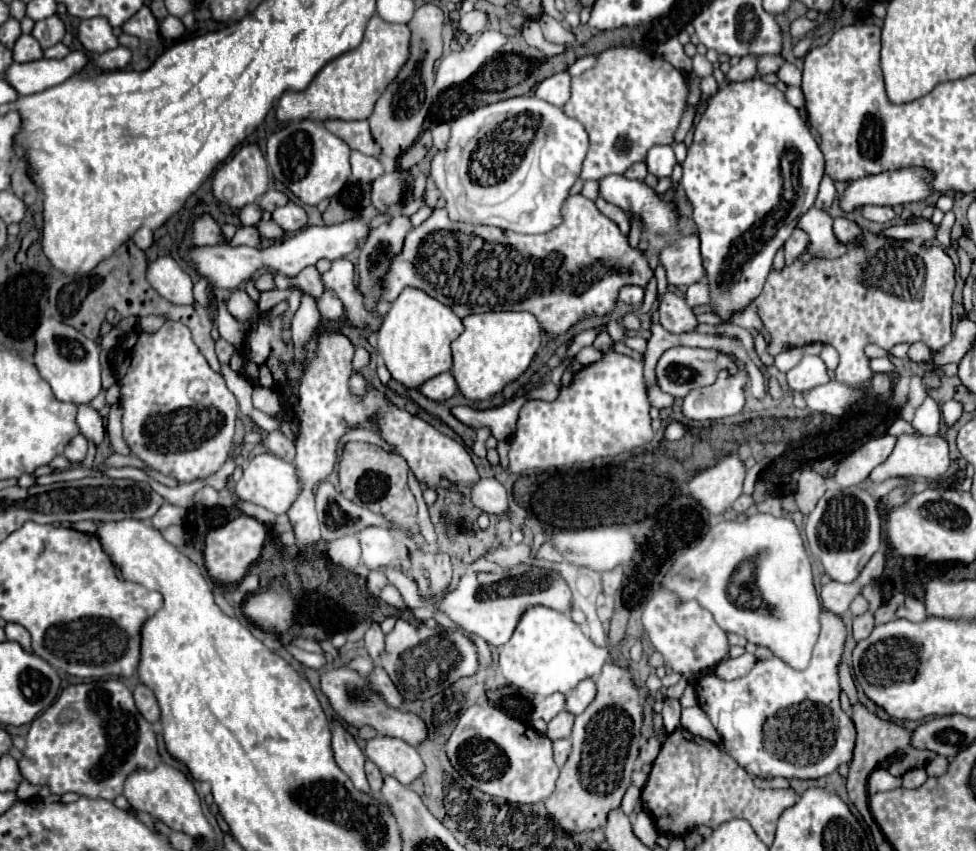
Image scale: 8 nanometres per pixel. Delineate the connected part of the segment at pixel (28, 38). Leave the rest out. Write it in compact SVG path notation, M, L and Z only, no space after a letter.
M20 35L12 47L12 53L14 53L16 63L28 63L28 61L42 59L40 43L32 35Z

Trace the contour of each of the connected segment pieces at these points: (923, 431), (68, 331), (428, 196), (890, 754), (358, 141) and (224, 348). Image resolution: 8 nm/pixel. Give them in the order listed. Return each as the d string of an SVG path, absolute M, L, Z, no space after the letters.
M926 397L922 407L916 411L911 424L915 431L923 436L938 435L940 427L941 410L932 397Z
M42 317L36 331L36 349L34 349L34 365L40 375L50 383L52 393L58 401L84 405L90 403L102 391L100 385L100 361L98 361L98 345L78 333L78 329L70 325L62 325L62 321L54 321L52 317Z
M428 177L428 183L426 183L426 191L424 191L424 201L428 207L436 207L438 205L438 199L440 199L440 191L436 187L436 183Z
M854 703L852 705L852 721L856 725L858 739L856 739L854 759L850 763L850 773L848 773L848 797L856 805L856 809L862 813L862 817L866 819L866 823L870 827L876 827L876 823L874 823L870 811L868 811L868 791L866 791L866 783L868 783L870 773L876 767L884 767L892 775L902 777L910 769L924 767L928 761L932 761L936 757L936 753L930 753L930 751L918 751L916 753L916 749L910 745L910 737L908 737L908 729L906 727L896 725L892 721L882 721L878 715L874 715L862 703Z
M326 121L326 129L330 129L336 137L342 137L350 145L350 149L362 151L372 157L380 157L382 149L378 149L378 143L374 141L368 121Z
M218 339L216 341L216 353L218 353L220 363L228 363L234 351L236 351L236 347L232 347L228 341L224 341L224 339Z

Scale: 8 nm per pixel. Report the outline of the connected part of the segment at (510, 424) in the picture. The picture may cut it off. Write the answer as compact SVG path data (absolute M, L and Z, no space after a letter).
M516 397L510 403L498 407L498 409L488 409L488 411L480 411L480 409L472 409L472 407L450 407L450 413L462 421L464 425L470 425L474 429L480 427L490 427L492 435L502 441L508 435L514 433L516 427L516 419L518 419L518 411L520 407L526 403L526 397Z

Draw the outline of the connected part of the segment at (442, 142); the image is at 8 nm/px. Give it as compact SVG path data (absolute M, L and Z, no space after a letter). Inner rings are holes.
M440 123L440 125L432 127L432 137L434 137L434 147L442 151L446 147L448 139L450 139L450 127L448 127L448 123Z

